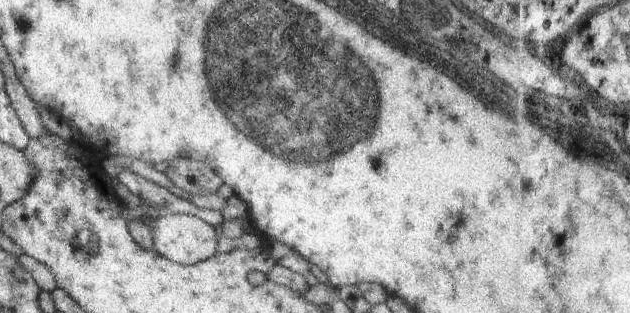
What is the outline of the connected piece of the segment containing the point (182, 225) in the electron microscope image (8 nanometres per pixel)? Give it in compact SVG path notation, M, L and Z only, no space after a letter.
M166 213L159 217L151 230L155 251L180 265L194 265L211 258L217 253L219 234L204 220L193 215Z

